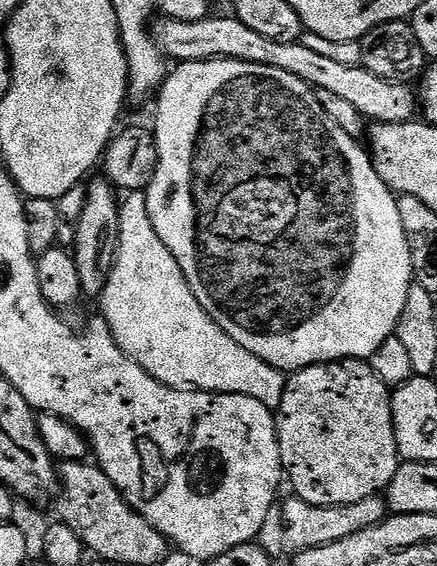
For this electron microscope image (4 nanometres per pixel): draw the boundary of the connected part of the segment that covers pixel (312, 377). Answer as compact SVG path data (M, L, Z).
M364 360L325 361L322 365L312 365L306 369L296 370L286 380L283 399L275 411L281 467L288 484L289 481L293 484L292 492L301 500L312 505L350 505L351 503L359 503L359 499L376 497L382 491L388 489L399 464L397 444L395 443L395 427L393 426L393 412L391 411L392 402L390 386L383 384L379 379L379 375L375 375L372 364L366 363Z

